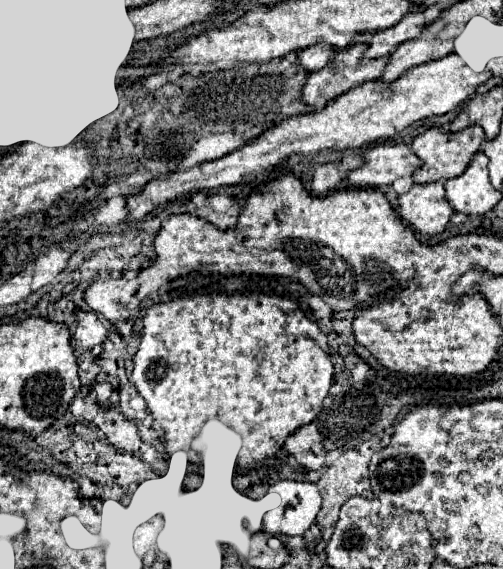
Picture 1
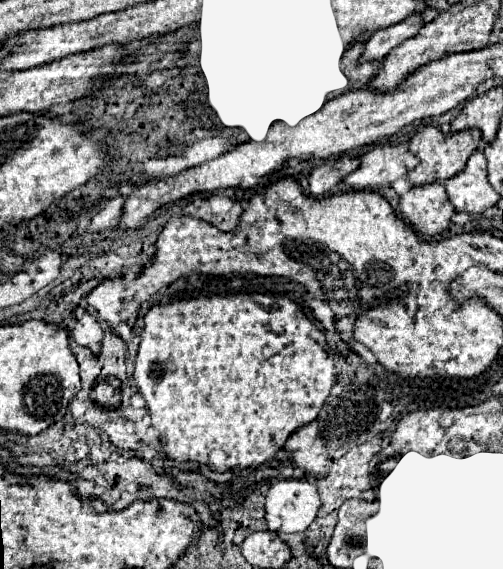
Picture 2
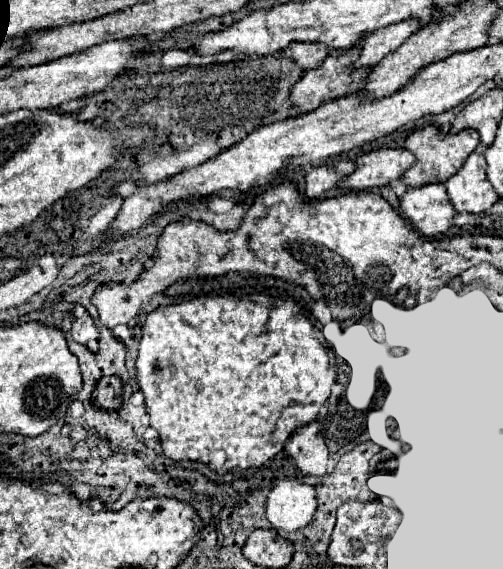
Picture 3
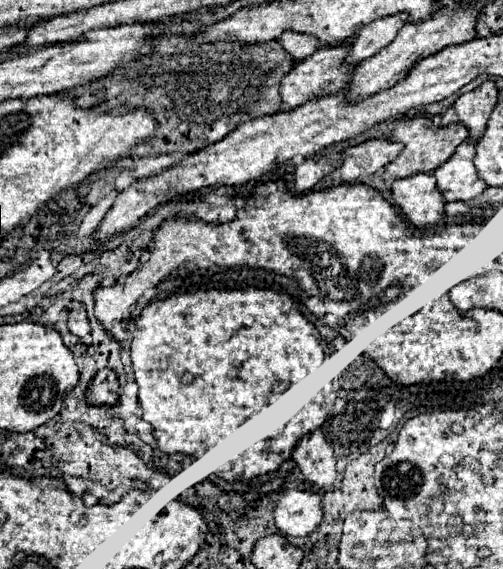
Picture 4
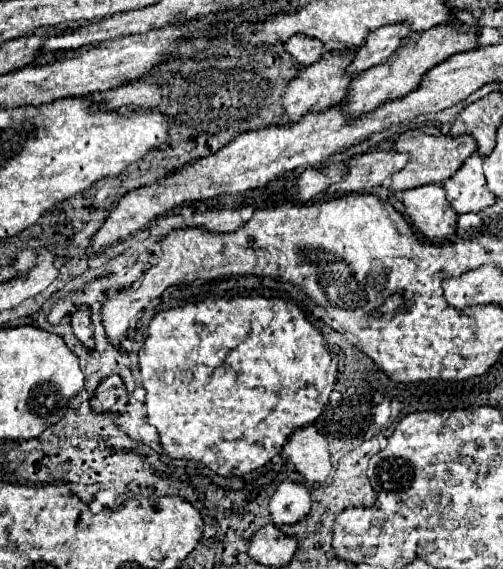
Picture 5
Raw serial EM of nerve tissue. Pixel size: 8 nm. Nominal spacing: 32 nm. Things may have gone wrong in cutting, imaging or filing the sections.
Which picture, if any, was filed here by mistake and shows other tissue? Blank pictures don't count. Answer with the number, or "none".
none

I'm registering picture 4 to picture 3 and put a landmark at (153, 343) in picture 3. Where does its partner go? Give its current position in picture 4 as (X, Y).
(146, 335)

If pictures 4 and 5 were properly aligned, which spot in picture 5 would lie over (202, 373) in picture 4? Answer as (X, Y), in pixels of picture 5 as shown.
(210, 382)

